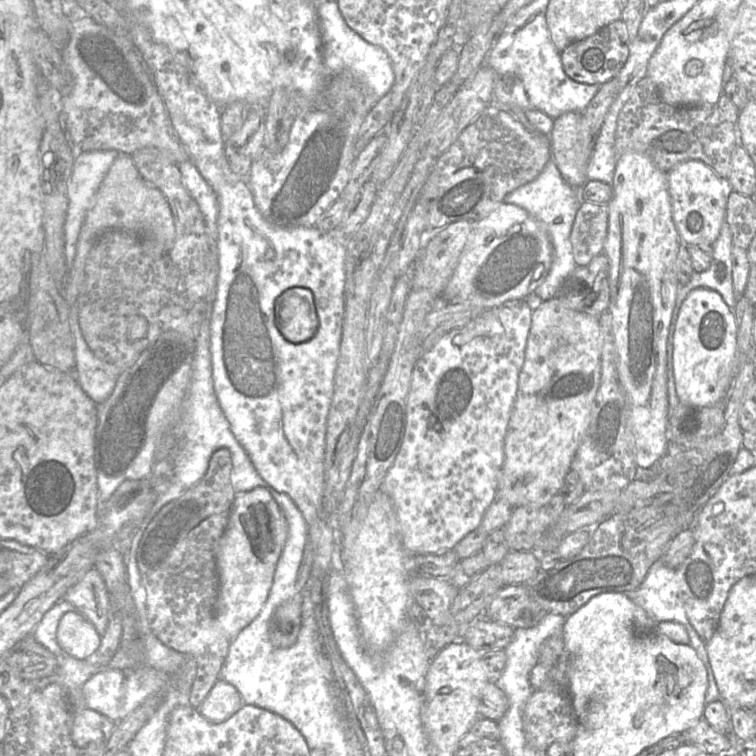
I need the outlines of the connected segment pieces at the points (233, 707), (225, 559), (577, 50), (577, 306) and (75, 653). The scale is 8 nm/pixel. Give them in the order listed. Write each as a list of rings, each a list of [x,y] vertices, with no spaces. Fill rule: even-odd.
[[[219,680],[211,688],[198,710],[208,721],[218,724],[233,716],[242,704],[237,690],[225,681]]]
[[[267,489],[236,493],[217,551],[219,593],[215,615],[230,640],[257,617],[266,602],[286,536],[285,517]]]
[[[620,18],[595,34],[575,41],[560,52],[565,73],[574,81],[602,85],[616,77],[629,55],[629,38],[625,23]]]
[[[604,253],[585,266],[576,265],[562,282],[555,298],[572,310],[599,317],[610,302],[609,270],[609,260]]]
[[[67,612],[61,618],[57,641],[72,657],[86,659],[99,649],[102,636],[79,612]]]

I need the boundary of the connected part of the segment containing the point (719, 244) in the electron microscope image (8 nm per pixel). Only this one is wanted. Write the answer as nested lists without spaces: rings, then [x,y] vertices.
[[[724,220],[719,236],[712,243],[712,261],[710,266],[701,272],[694,271],[687,284],[680,285],[672,315],[677,319],[679,310],[687,295],[696,288],[703,287],[718,292],[724,302],[733,310],[737,298],[732,282],[732,235],[728,223]]]

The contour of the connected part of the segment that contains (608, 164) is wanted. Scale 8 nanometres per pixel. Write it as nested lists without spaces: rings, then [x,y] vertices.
[[[618,115],[615,117],[614,128],[608,142],[601,142],[600,138],[597,138],[596,136],[592,155],[586,170],[588,180],[599,180],[608,184],[611,184],[613,181],[613,174],[617,160],[614,148],[617,118]]]

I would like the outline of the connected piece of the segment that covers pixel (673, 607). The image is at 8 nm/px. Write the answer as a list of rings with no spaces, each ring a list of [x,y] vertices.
[[[660,559],[655,561],[650,567],[645,579],[634,593],[626,593],[630,598],[645,609],[645,611],[657,622],[673,621],[685,627],[690,642],[689,645],[696,651],[698,657],[704,663],[708,676],[708,688],[705,696],[705,705],[713,701],[720,700],[720,693],[714,677],[711,664],[708,659],[706,643],[699,637],[693,626],[690,624],[683,605],[679,581],[675,569],[666,566]]]

